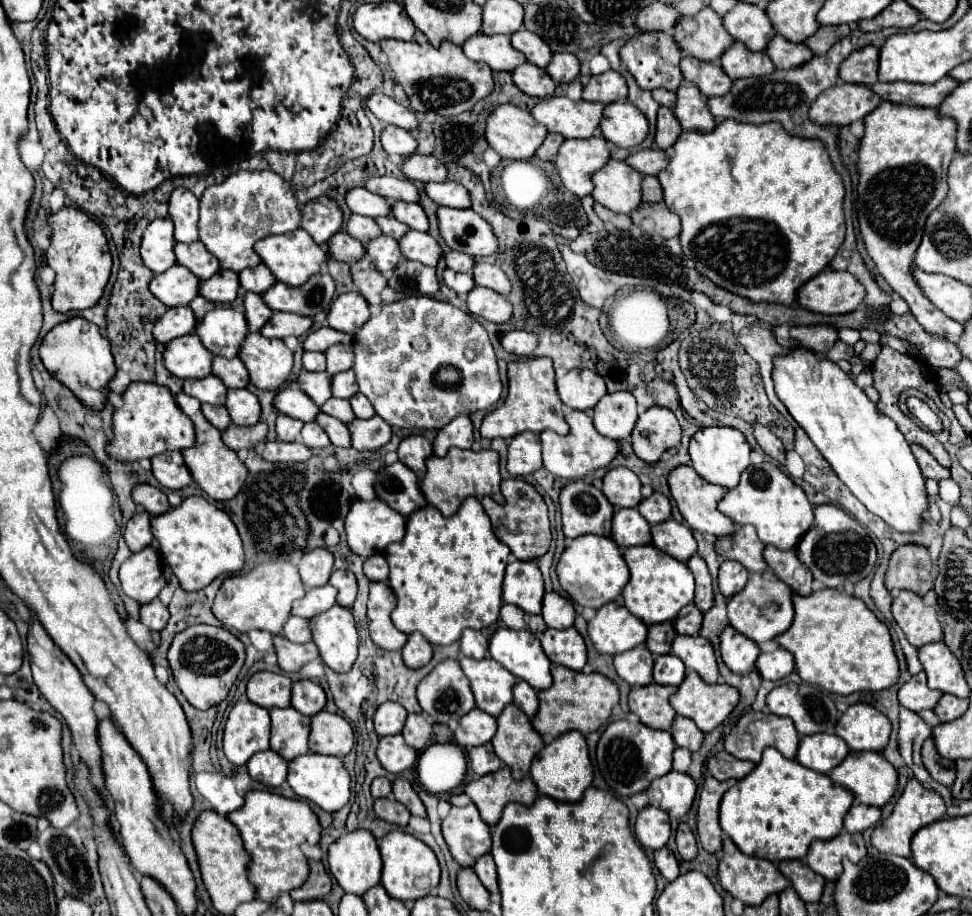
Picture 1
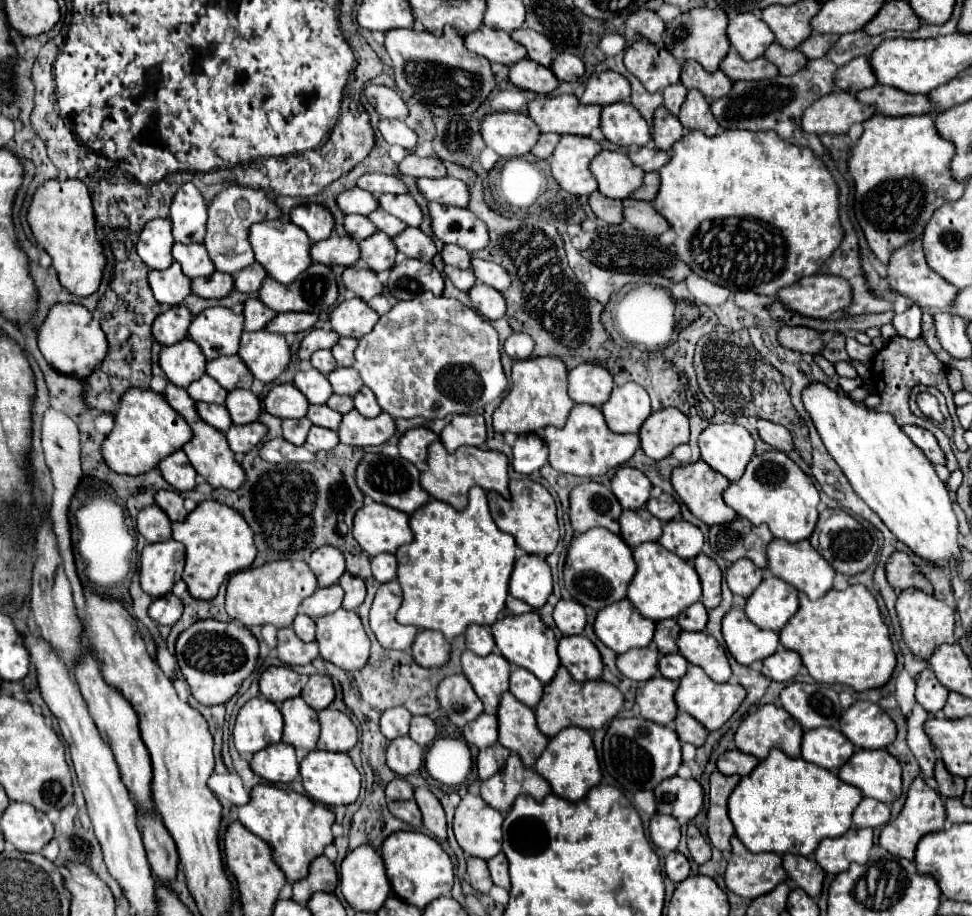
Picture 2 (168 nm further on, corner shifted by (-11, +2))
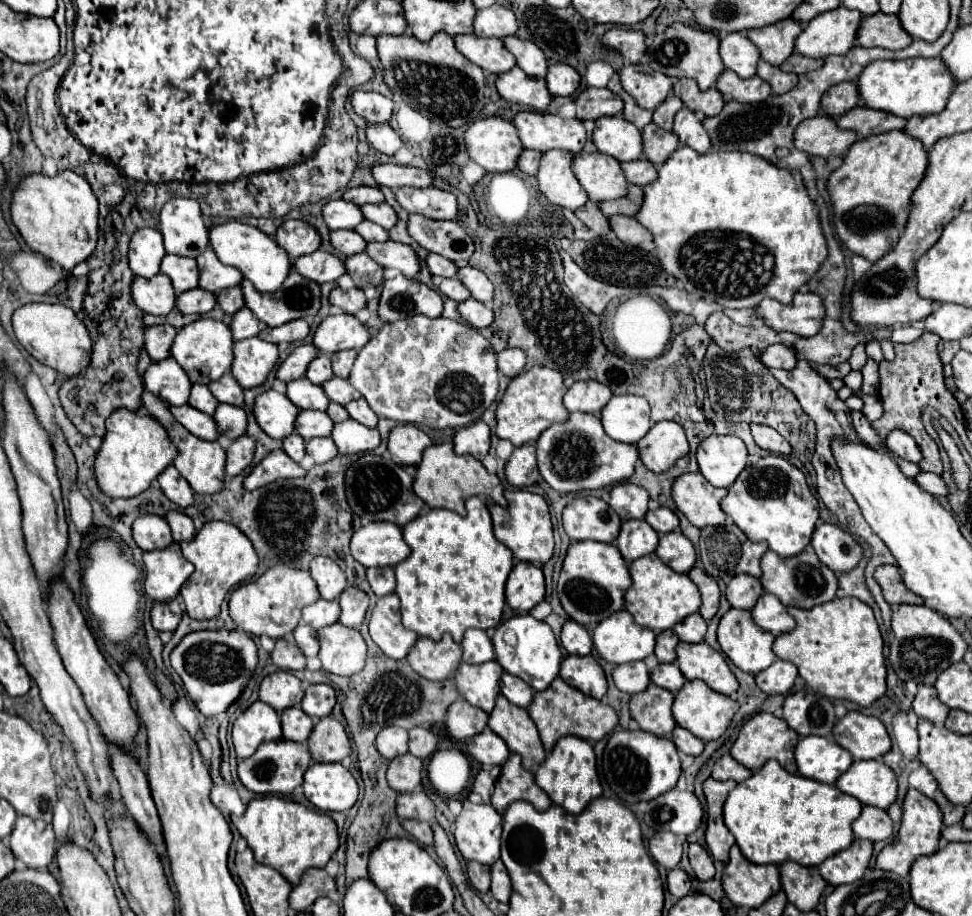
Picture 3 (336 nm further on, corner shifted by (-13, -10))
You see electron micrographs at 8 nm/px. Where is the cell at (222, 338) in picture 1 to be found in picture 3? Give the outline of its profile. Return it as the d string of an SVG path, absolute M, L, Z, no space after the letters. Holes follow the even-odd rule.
M200 318L188 326L184 326L172 344L172 358L188 372L192 382L208 384L212 380L218 380L224 372L230 370L234 360L234 338L228 324L212 318Z

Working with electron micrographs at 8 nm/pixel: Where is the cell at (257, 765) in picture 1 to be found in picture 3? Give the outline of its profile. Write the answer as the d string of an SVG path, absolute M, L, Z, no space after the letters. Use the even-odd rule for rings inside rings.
M278 740L278 742L264 742L254 756L240 760L238 762L238 776L240 776L240 782L256 794L288 796L298 786L302 786L302 776L308 766L310 766L310 752L308 752L306 744Z

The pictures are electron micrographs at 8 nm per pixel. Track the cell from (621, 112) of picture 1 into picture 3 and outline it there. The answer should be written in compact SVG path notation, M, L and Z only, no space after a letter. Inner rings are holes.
M622 116L598 118L592 140L598 152L610 154L620 162L638 160L642 156L642 132Z

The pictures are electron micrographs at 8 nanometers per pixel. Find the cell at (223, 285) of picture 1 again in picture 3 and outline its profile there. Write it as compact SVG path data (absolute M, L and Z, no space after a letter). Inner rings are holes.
M192 288L188 292L182 292L176 302L176 308L182 314L206 314L206 312L214 310L214 306L216 306L214 294L210 294L208 290L202 290L202 288Z

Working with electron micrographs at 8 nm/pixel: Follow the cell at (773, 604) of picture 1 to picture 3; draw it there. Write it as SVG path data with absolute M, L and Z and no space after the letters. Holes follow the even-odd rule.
M772 594L760 596L760 600L752 608L752 618L762 630L772 632L774 636L780 636L788 630L794 630L794 626L796 626L794 618L788 614L786 606Z

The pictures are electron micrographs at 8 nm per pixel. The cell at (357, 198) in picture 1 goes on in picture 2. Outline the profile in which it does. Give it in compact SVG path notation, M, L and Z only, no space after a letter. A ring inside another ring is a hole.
M350 188L344 190L336 196L336 204L344 214L370 214L372 210L376 210L376 196L360 190L360 188Z

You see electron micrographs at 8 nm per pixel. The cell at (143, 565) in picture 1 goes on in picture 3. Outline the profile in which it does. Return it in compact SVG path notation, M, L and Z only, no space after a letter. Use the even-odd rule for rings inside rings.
M174 542L164 550L144 552L144 566L146 566L146 580L144 590L156 602L174 600L194 572L194 566L180 554L180 546Z

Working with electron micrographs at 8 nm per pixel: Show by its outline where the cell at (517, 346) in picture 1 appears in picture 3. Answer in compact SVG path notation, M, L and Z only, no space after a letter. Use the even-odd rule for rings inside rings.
M506 348L496 358L498 358L498 368L510 378L520 374L526 364L526 352L518 350L518 348Z

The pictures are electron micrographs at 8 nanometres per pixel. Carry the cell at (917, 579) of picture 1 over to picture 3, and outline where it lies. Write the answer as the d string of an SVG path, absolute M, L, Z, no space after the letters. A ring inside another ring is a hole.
M878 566L874 572L874 578L882 586L886 602L890 602L890 604L924 604L924 600L918 598L912 590L906 590L906 584L902 582L902 574L896 566Z

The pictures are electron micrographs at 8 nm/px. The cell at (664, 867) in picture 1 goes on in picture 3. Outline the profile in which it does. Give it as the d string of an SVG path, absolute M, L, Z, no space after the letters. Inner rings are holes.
M674 868L668 872L668 890L670 894L674 894L676 898L682 898L690 892L692 888L692 882L690 882L690 876L686 870L680 870L680 868Z

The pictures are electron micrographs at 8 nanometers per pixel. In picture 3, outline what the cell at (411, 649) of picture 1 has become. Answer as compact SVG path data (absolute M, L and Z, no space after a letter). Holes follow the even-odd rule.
M444 634L438 642L430 638L418 638L418 642L412 646L408 654L408 662L414 668L414 672L428 680L452 678L460 660L462 648L450 638L450 634Z

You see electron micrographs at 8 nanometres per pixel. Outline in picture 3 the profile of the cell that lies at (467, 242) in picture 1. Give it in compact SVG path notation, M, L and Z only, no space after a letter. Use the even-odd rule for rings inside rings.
M412 214L408 222L408 232L422 248L446 256L452 262L468 260L474 254L474 240L456 220L438 222L420 214Z

